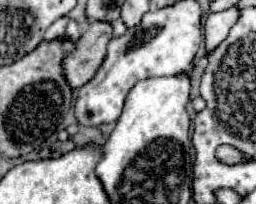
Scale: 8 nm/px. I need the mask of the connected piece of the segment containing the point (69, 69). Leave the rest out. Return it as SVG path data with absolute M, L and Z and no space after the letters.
M91 22L87 32L77 40L75 50L63 60L63 72L71 88L87 84L105 60L107 44L113 38L109 22Z

